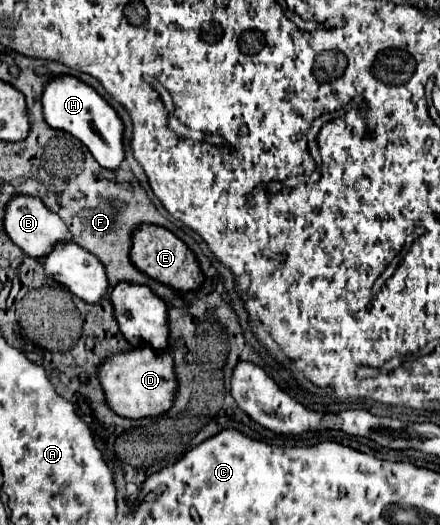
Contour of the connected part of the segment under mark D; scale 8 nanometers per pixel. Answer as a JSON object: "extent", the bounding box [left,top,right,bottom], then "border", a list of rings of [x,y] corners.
{"extent":[97,343,177,419],"border":[[[141,343],[135,349],[113,353],[97,369],[99,383],[105,393],[105,403],[119,415],[129,419],[141,419],[165,413],[173,403],[173,393],[177,389],[173,375],[173,359],[169,351],[155,351]]]}

